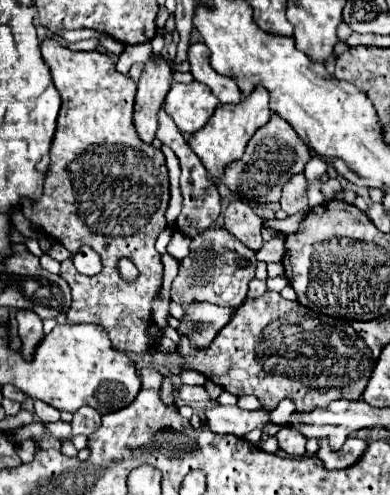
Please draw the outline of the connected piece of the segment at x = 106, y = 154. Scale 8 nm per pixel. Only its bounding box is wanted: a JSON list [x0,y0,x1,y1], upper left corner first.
[23,39,169,353]

